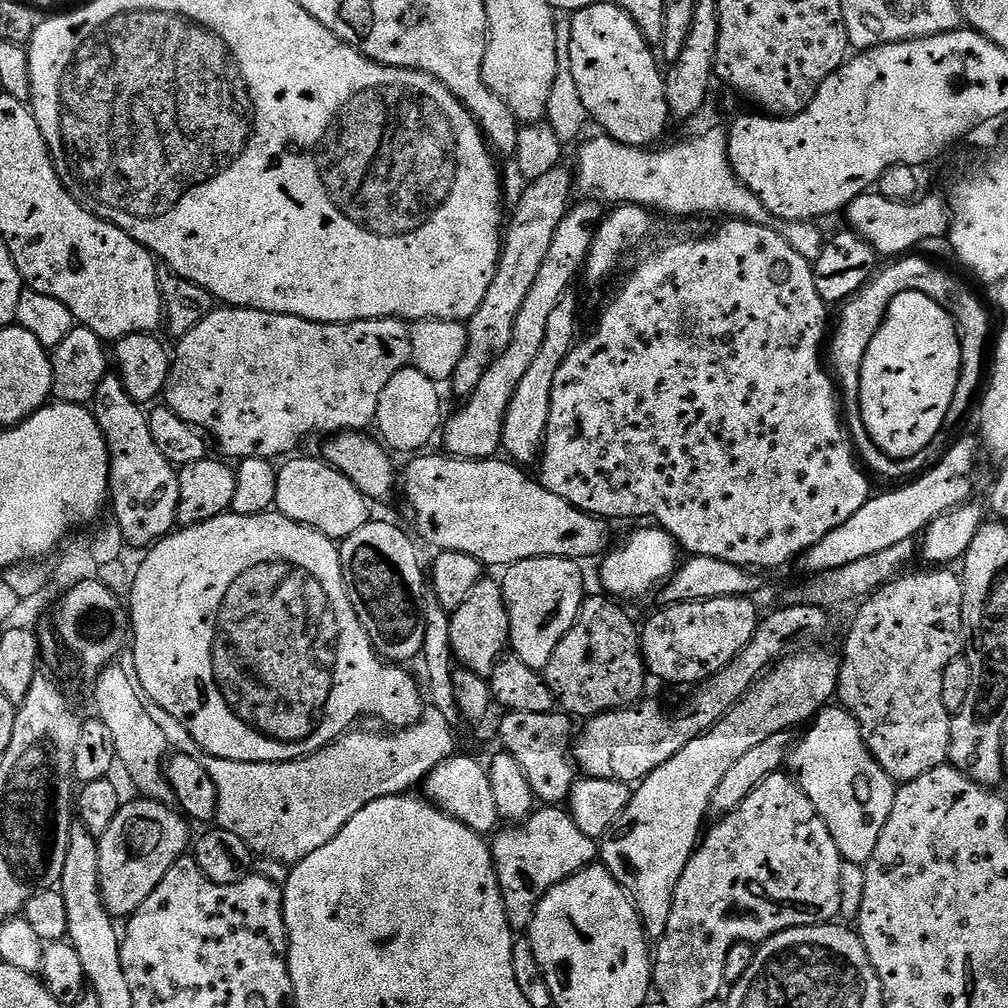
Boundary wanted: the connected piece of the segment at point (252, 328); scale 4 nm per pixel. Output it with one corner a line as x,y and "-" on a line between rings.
216,306
190,334
179,337
180,344
174,348
174,355
170,360
168,369
168,381
162,393
163,403
167,404
178,418
190,422
195,428
207,434
216,444
225,452
225,457
239,462
246,459
247,456
257,456
263,460
275,461
279,458
287,457
295,453
300,443
307,436
320,435
320,438
328,438
338,432
358,432
367,429
367,424
371,425
376,418
378,402
382,398
382,390
386,390
390,378
398,374
398,370
409,367
412,359
410,350
411,327
405,321
397,320
394,316
387,316
381,320
355,320
349,324
319,324
313,320
303,320
297,316
287,316
277,312
263,312
257,308
234,308
231,306

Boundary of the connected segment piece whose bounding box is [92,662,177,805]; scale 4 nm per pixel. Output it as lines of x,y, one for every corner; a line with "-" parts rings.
113,662
95,673
96,689
92,696
96,699
95,715
110,726
110,734
114,734
116,759
119,767
128,771
130,779
136,783
137,793
147,799
157,800
159,804
175,805
176,791
168,780
166,761
170,749
166,742
166,734
162,734
155,722
150,718
146,705
142,703
140,689
131,667
123,668
120,662

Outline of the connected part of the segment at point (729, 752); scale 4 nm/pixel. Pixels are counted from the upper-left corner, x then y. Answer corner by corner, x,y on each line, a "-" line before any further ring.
808,650
797,651
795,654
785,656
783,660
776,661
764,673
763,682
753,684
748,693
721,720
718,720
716,725
686,746
682,746
682,750
678,750
678,754
674,754
670,762
662,762
658,770
654,770
635,785
626,810
618,818
612,831
599,841
599,859
632,900
649,941
659,942
666,934
666,925
670,922
670,906
674,906
674,890
678,890
678,878
682,878
690,858
696,852
702,839
702,829
705,827
704,815
709,815
714,790
718,790
730,766
734,766
734,762
738,762
738,758
743,758
753,746
766,742
770,734
795,729
795,724
807,725
815,719
817,713
829,707
831,700
828,699
836,696
841,657
837,653
835,656
832,652
804,651

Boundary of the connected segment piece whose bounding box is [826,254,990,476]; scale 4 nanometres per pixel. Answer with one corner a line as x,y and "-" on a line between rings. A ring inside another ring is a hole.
920,254
905,255
903,258
893,259
889,263
892,264
889,268
881,267
872,279
839,309
841,310
840,321
837,324
835,321
834,331
830,336
832,349
829,352
827,349
826,352
826,360
830,365
835,387
842,393
842,420
846,425
850,443
858,453
859,459
869,469
872,467
880,476
898,475
900,468
896,464
899,463
894,462
893,457
887,456
884,450
876,445
876,441
870,438
868,422
862,414
860,379
862,378
862,362
868,358
870,342
882,328
884,315
891,309
894,298
898,294
921,292
926,294
926,298
934,298
934,302
938,302
938,306
942,306
942,310
946,310
946,314
950,314
950,318
956,324
956,333
960,339
960,381
958,390
954,394
954,402
950,402
950,410
946,414
942,433
943,439
948,439
948,442
957,439
956,431
967,422
971,412
973,415
974,405
977,403
978,393
982,388
982,377
986,372
984,347
987,344
989,347
990,336
988,340
988,314
984,311
983,302
962,281
955,280
946,269
939,268
936,264
932,265
930,261
916,255
-
980,375
982,375
981,380

